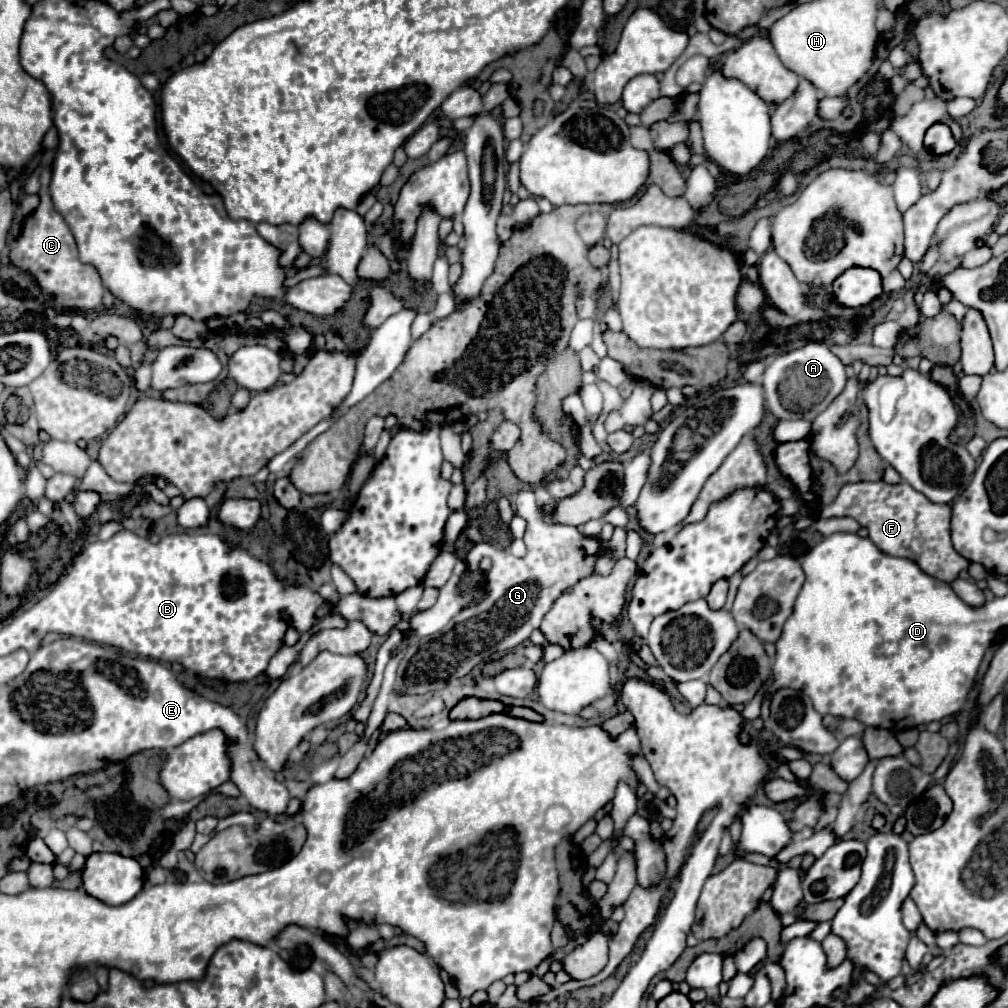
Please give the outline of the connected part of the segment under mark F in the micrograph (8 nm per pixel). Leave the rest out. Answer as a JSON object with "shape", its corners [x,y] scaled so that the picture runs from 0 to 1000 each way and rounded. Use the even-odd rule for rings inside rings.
{"shape":[[[876,475],[874,477],[868,477],[868,479],[860,479],[860,477],[854,477],[854,479],[840,479],[830,495],[822,501],[816,501],[813,505],[813,515],[820,515],[820,513],[834,513],[834,511],[840,511],[840,513],[846,513],[852,521],[860,523],[862,527],[862,535],[880,551],[888,551],[888,553],[900,553],[904,557],[908,557],[920,570],[924,572],[930,572],[930,574],[936,574],[936,576],[945,576],[949,570],[955,574],[960,574],[961,569],[959,563],[961,563],[961,557],[955,555],[943,535],[941,535],[941,517],[943,517],[943,501],[939,499],[924,499],[916,489],[908,487],[902,479],[894,477],[890,481],[882,481],[878,479]]]}

